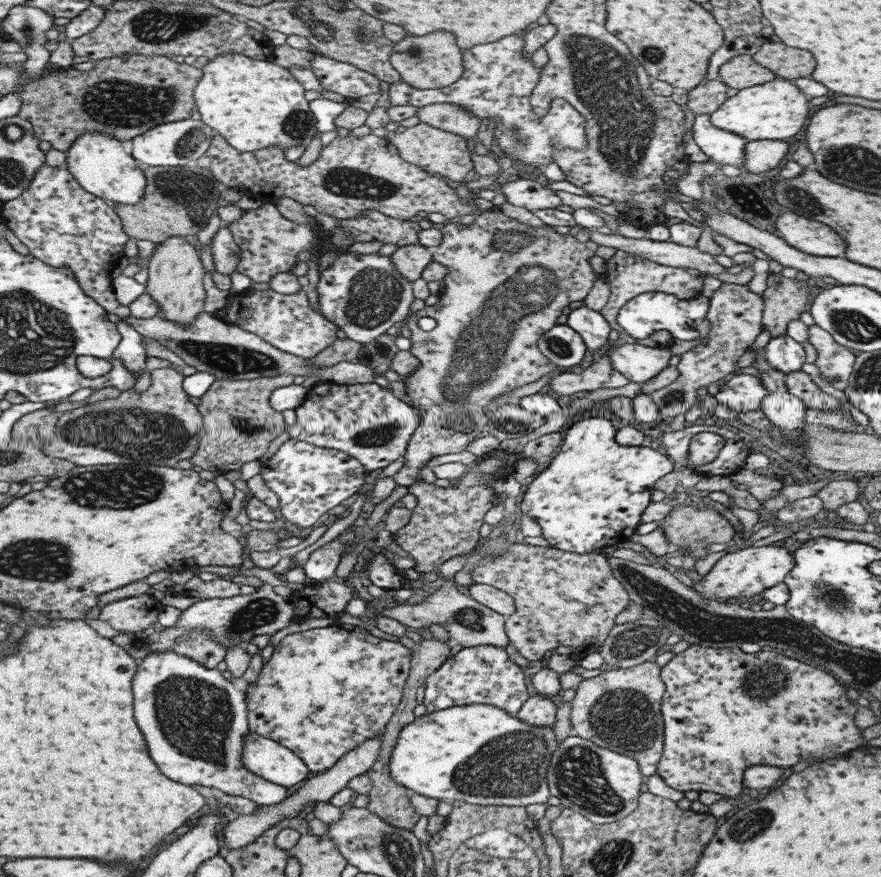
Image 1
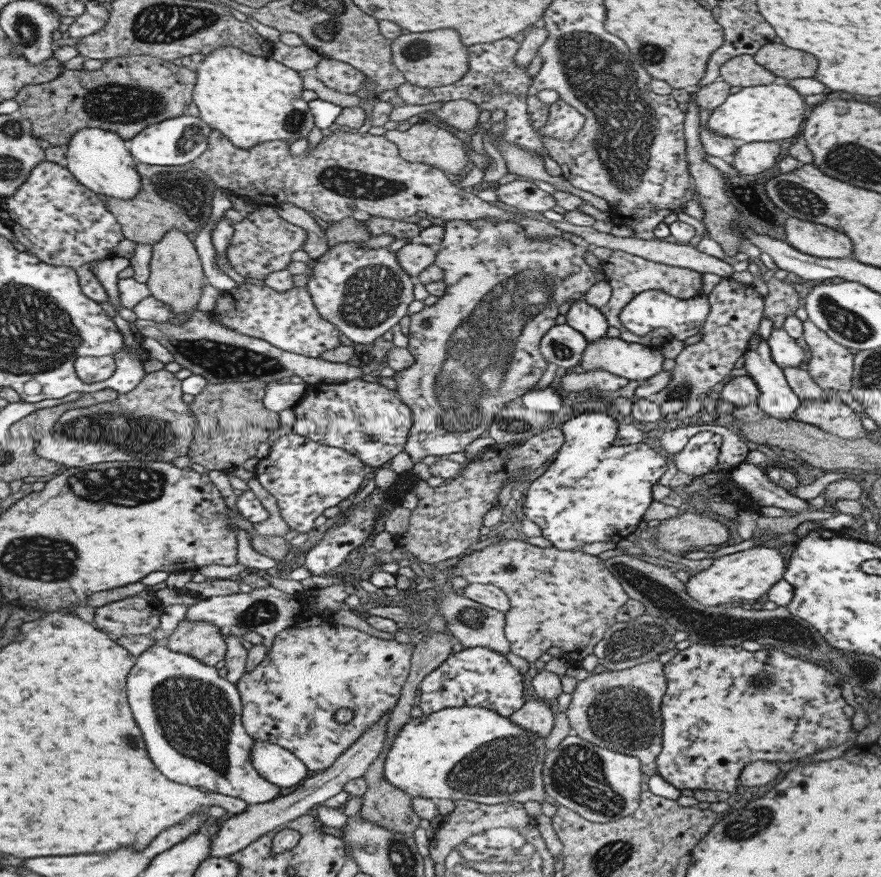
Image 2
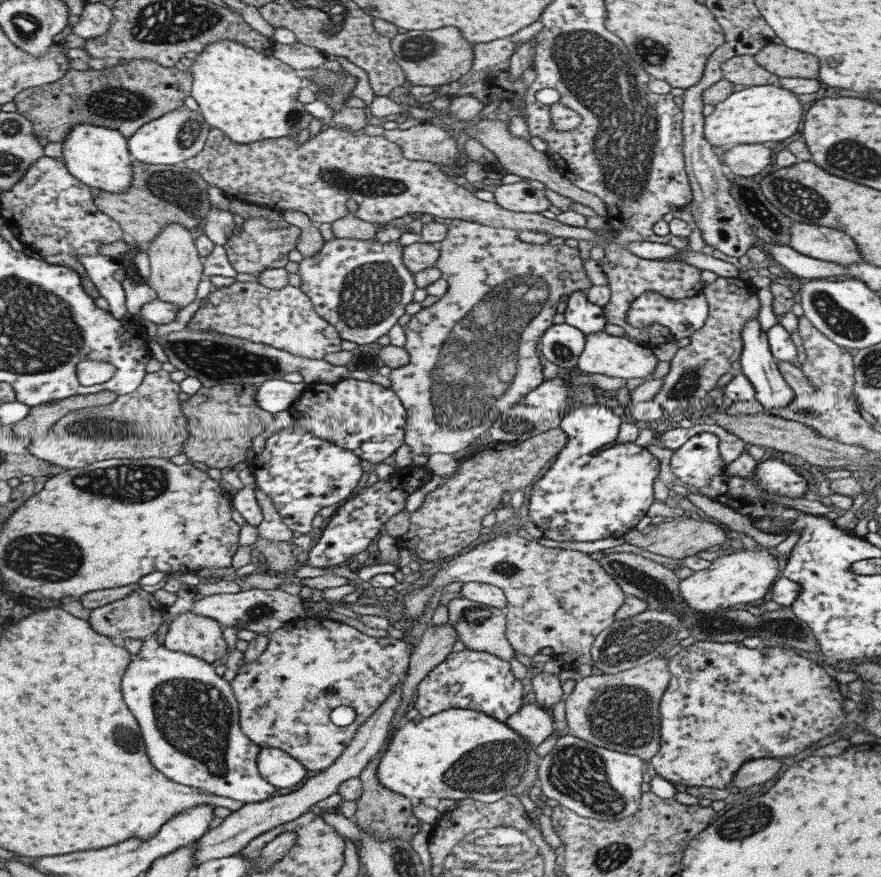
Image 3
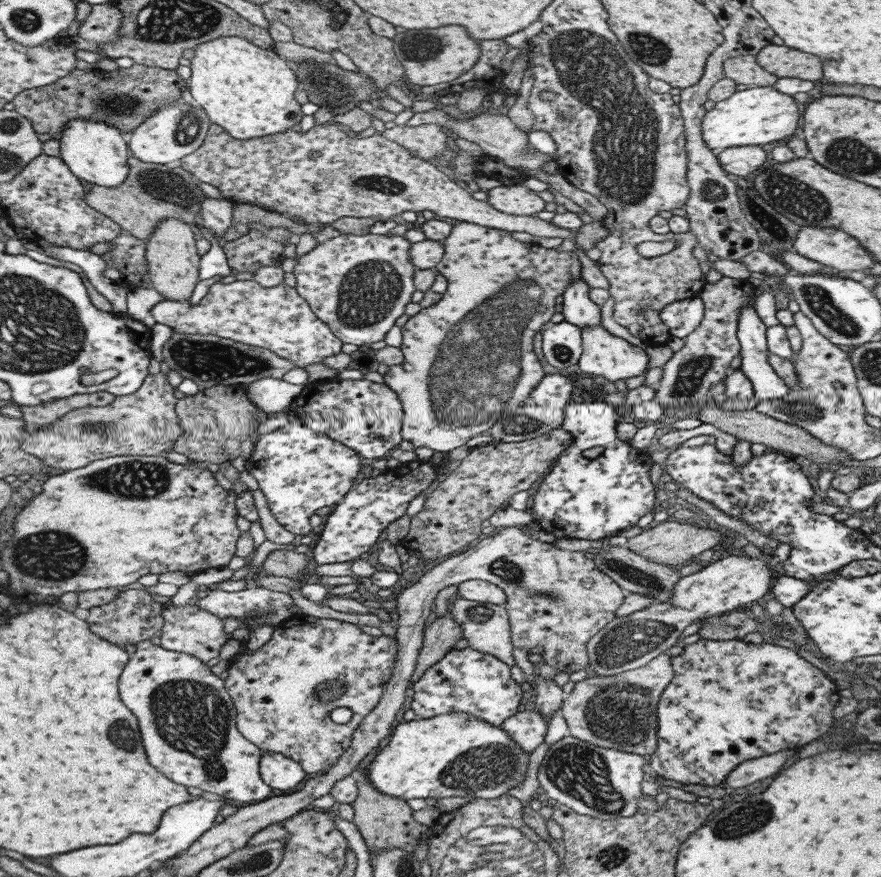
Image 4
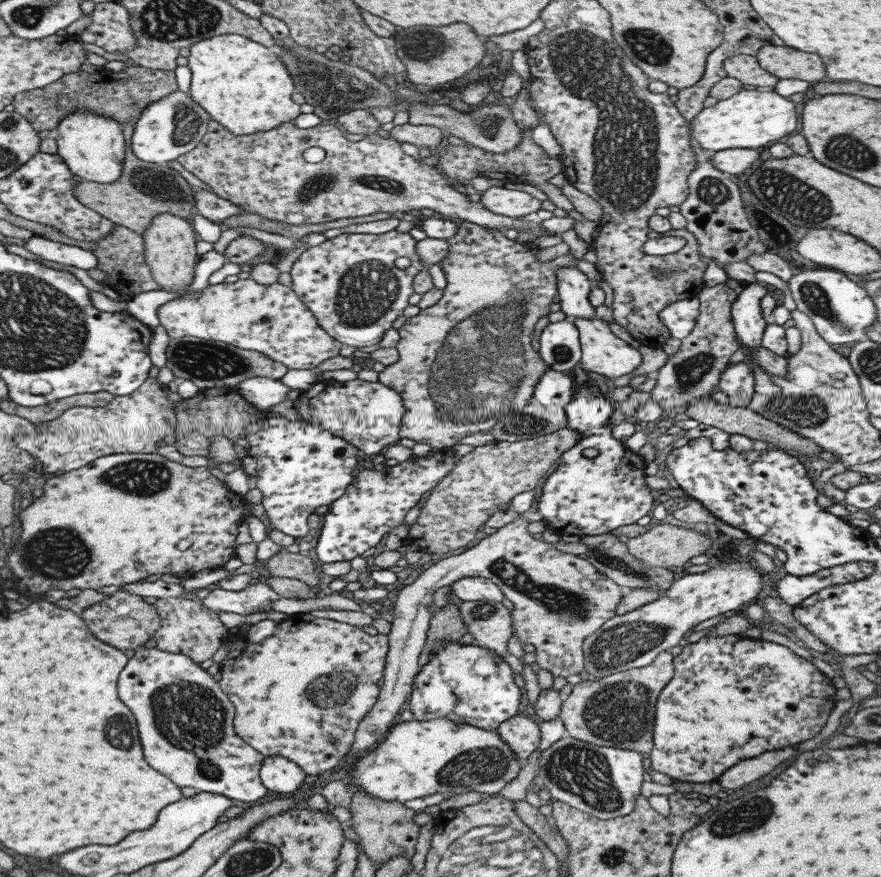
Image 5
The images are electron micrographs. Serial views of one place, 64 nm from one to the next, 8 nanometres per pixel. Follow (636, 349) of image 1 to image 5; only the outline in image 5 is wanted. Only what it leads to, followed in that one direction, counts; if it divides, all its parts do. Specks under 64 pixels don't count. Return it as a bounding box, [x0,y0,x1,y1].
[570,317,641,380]

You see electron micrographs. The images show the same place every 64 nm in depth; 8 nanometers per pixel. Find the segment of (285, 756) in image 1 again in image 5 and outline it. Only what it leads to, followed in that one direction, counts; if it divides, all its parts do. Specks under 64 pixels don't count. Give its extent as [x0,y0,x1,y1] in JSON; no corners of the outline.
[258,756,305,794]

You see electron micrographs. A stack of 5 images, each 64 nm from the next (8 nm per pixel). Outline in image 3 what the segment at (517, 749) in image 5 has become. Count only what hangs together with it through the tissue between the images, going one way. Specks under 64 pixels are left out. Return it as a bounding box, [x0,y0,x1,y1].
[504,699,552,747]

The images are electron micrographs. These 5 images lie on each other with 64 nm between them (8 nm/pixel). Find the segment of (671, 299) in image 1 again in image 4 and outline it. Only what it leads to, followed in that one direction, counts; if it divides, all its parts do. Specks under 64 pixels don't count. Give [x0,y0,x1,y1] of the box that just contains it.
[658,296,703,339]

